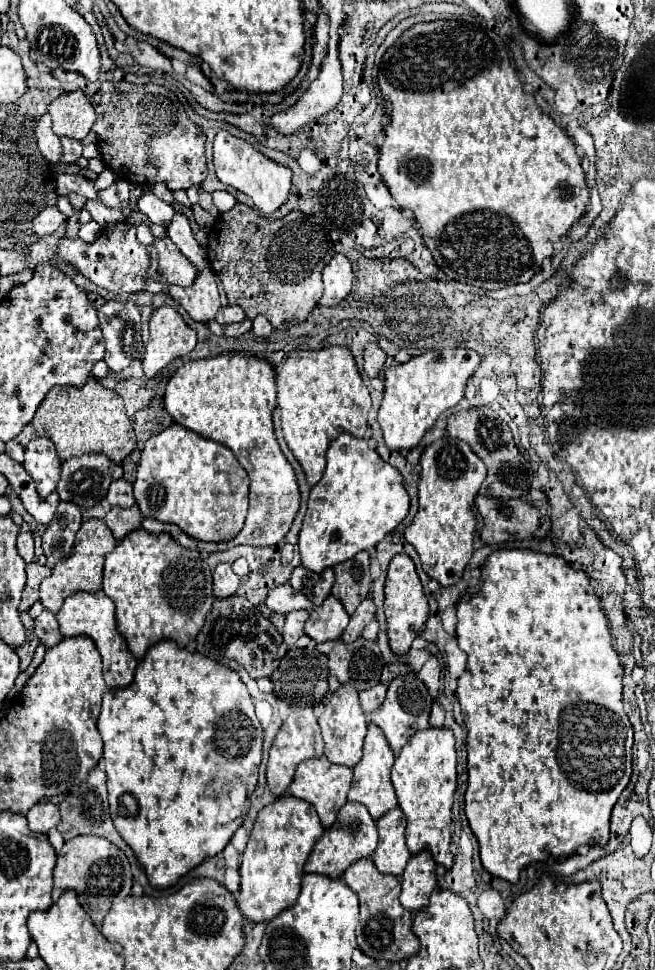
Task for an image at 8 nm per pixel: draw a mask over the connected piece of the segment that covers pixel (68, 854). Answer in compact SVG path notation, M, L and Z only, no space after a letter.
M77 836L61 848L57 854L57 866L53 870L53 902L59 900L59 896L65 890L75 890L79 904L83 910L91 916L93 924L99 928L105 914L109 912L113 898L125 898L131 892L131 868L127 856L115 848L109 840L103 840L99 836Z

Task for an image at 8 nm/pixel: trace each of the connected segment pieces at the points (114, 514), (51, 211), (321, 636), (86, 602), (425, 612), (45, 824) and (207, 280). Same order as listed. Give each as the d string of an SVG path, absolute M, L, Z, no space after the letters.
M137 504L131 508L111 508L109 514L105 516L105 524L113 532L115 540L123 540L129 532L141 528L141 520L143 520L143 516L141 516Z
M51 206L51 208L45 208L35 220L33 220L33 230L37 236L47 236L47 234L53 234L63 222L67 220L67 216L63 216L57 206Z
M329 596L321 606L311 610L311 616L305 624L305 634L315 642L337 640L347 628L347 622L349 614L345 612L343 604L335 596Z
M77 592L77 594L73 594L71 598L67 598L63 602L61 610L57 612L57 622L59 622L59 630L63 632L65 638L87 636L95 642L95 646L101 654L101 660L103 660L103 678L105 678L109 688L125 688L133 682L137 660L129 652L125 638L117 632L117 628L115 628L115 606L103 592L95 592L95 594Z
M397 554L387 570L387 580L385 580L385 616L387 616L387 636L389 636L389 646L393 654L407 654L411 648L413 638L419 634L419 628L427 622L429 618L429 606L427 598L423 594L419 576L415 572L413 560L409 556Z
M39 802L27 812L25 818L29 820L31 832L47 834L59 824L59 808L53 802Z
M205 268L189 288L171 286L169 292L195 322L207 324L209 320L215 320L217 310L221 308L215 274L211 268Z

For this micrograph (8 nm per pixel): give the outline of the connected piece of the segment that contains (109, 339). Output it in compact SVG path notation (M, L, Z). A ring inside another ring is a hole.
M109 300L99 308L101 330L105 338L105 364L111 372L121 372L133 360L141 360L141 316L131 300Z

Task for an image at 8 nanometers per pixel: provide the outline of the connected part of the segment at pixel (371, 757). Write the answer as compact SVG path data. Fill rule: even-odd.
M369 724L367 736L365 736L363 758L361 758L361 762L353 768L353 784L351 784L351 790L349 790L349 800L363 804L375 820L381 818L385 812L389 812L389 810L393 810L393 808L397 806L397 796L395 796L391 778L389 778L393 760L395 760L395 754L393 754L393 750L391 750L391 746L387 744L387 740L385 740L381 728L375 726L375 724Z

